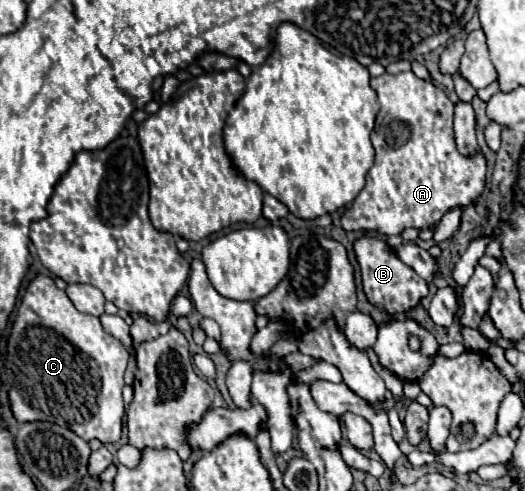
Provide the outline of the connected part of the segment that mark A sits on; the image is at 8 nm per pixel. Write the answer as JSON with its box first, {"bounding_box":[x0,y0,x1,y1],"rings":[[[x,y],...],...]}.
{"bounding_box":[341,72,485,236],"rings":[[[413,72],[401,74],[381,74],[371,78],[371,88],[379,96],[381,110],[375,118],[375,128],[371,132],[371,142],[375,146],[375,164],[367,172],[367,184],[359,196],[347,206],[341,218],[343,230],[375,230],[385,236],[401,234],[405,228],[429,228],[439,224],[441,216],[455,208],[473,204],[485,190],[485,158],[481,154],[465,158],[455,148],[453,136],[453,102],[447,94],[433,86],[429,80],[417,78]]]}

